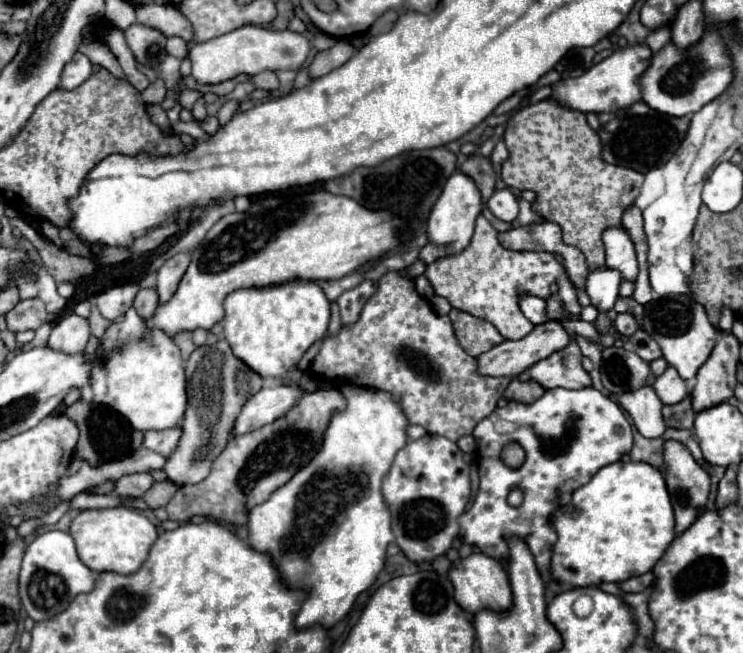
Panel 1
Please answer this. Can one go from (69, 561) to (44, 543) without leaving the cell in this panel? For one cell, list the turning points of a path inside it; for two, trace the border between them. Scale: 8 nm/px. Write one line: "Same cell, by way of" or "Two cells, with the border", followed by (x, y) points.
Same cell, by way of (57, 553)

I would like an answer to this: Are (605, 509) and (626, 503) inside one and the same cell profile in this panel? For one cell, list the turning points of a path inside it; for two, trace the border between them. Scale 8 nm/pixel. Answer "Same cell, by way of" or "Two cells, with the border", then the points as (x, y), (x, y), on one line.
Same cell, by way of (616, 505)

